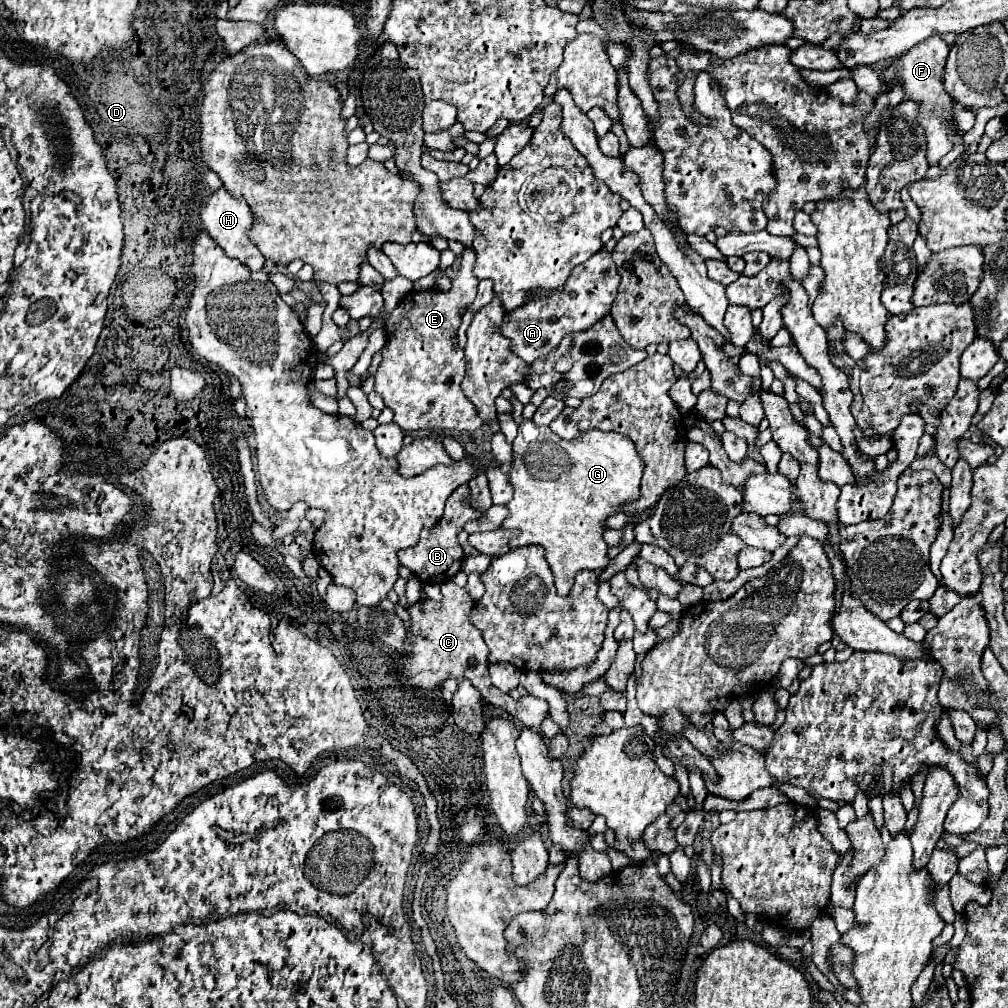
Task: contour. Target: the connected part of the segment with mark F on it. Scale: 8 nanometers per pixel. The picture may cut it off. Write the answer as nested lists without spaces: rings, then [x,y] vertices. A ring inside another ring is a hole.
[[[933,34],[933,38],[913,46],[913,50],[909,50],[909,54],[903,54],[901,58],[897,58],[891,66],[887,66],[883,70],[883,84],[885,84],[887,92],[891,92],[893,86],[901,86],[905,92],[903,100],[913,100],[919,104],[917,118],[925,130],[929,166],[937,166],[939,160],[947,152],[953,150],[955,138],[961,136],[961,132],[957,128],[955,112],[953,112],[953,100],[943,88],[943,72],[945,72],[947,54],[949,54],[949,46],[941,40],[939,34]]]

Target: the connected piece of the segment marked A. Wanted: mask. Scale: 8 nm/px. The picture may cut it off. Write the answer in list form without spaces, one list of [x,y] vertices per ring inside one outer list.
[[[599,250],[587,262],[573,270],[561,294],[545,294],[535,290],[529,294],[529,298],[525,298],[525,304],[521,308],[507,312],[501,334],[511,338],[511,350],[521,360],[531,364],[537,358],[547,358],[561,344],[561,338],[565,338],[565,334],[589,330],[589,326],[595,326],[609,312],[619,284],[621,278],[617,274],[617,268],[613,266],[611,254],[607,250]]]

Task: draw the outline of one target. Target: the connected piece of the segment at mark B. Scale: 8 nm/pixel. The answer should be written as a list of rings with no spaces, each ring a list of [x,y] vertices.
[[[463,484],[455,490],[448,498],[445,504],[445,514],[441,516],[441,520],[437,522],[437,526],[433,529],[423,529],[421,532],[421,542],[415,544],[413,548],[405,548],[398,552],[398,559],[403,566],[407,566],[411,572],[415,572],[419,576],[421,582],[425,584],[439,584],[445,580],[451,580],[463,566],[465,554],[463,548],[459,546],[459,532],[463,530],[465,522],[469,520],[477,520],[481,518],[481,510],[475,510],[471,506],[471,492],[469,486]]]

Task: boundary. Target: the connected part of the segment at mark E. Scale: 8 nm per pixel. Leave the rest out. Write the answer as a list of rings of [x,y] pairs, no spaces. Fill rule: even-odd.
[[[466,248],[449,292],[409,292],[393,314],[385,318],[387,344],[381,350],[383,360],[375,374],[375,392],[385,400],[385,406],[395,412],[393,422],[397,422],[403,430],[445,428],[473,432],[483,426],[475,406],[461,390],[467,362],[463,348],[457,344],[461,310],[469,308],[479,283],[473,274],[475,262],[475,252]]]

